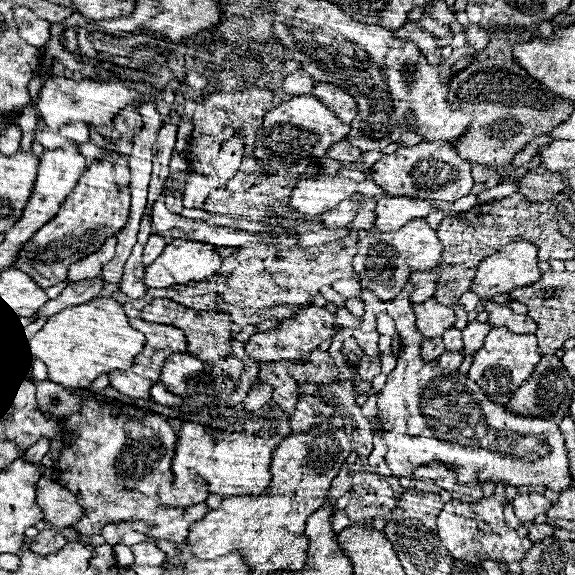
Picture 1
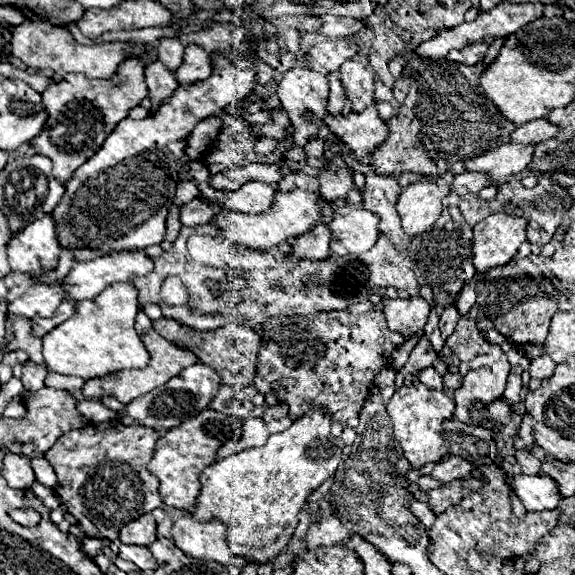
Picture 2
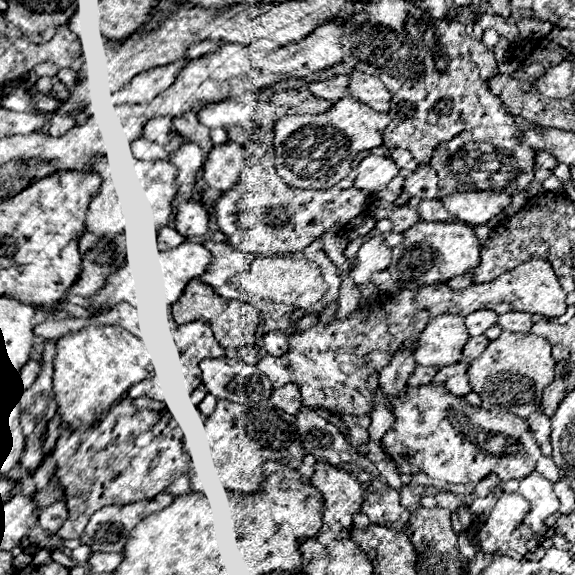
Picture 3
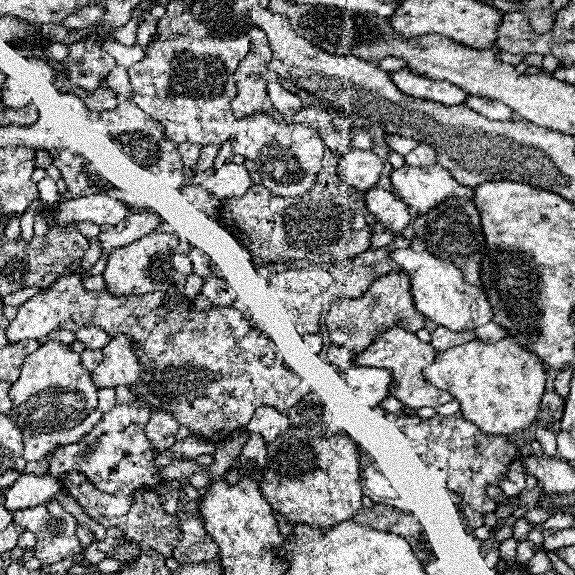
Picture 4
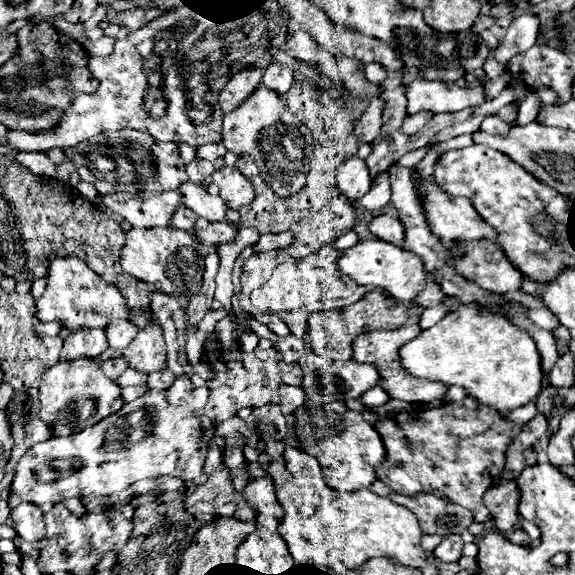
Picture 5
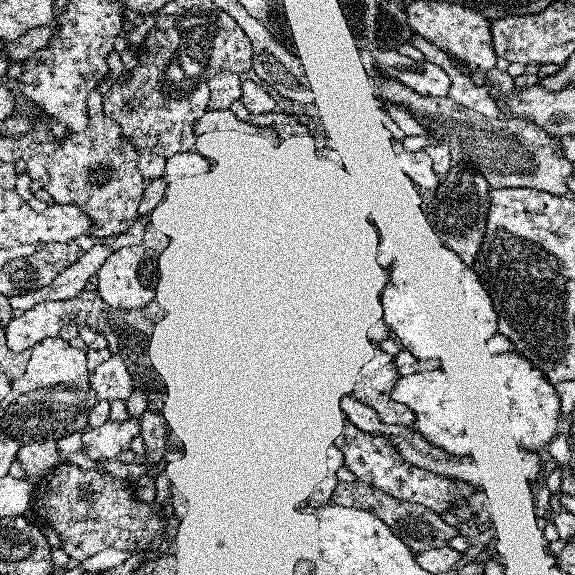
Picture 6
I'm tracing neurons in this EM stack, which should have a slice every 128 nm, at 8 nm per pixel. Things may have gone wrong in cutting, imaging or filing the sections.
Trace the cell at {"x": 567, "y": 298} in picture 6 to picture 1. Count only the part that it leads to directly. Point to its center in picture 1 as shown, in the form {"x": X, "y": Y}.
{"x": 102, "y": 207}

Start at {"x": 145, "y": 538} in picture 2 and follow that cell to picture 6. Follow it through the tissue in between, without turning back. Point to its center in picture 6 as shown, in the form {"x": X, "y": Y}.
{"x": 421, "y": 530}

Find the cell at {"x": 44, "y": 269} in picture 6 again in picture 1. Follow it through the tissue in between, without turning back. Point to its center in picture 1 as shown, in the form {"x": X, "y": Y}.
{"x": 564, "y": 222}

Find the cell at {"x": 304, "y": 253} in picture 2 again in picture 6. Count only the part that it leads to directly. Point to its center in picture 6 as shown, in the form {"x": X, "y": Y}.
{"x": 151, "y": 167}

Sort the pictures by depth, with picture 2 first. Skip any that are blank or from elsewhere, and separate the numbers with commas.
2, 1, 5, 3, 4, 6

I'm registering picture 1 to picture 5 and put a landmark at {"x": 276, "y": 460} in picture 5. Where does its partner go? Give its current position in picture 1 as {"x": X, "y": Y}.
{"x": 316, "y": 461}

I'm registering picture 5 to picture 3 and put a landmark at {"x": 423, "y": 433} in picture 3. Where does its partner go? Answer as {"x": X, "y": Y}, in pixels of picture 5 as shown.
{"x": 160, "y": 439}

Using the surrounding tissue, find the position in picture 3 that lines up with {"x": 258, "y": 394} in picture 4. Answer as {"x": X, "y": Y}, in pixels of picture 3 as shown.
{"x": 303, "y": 374}

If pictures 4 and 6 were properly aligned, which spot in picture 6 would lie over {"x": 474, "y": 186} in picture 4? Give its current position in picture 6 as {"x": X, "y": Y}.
{"x": 480, "y": 183}

